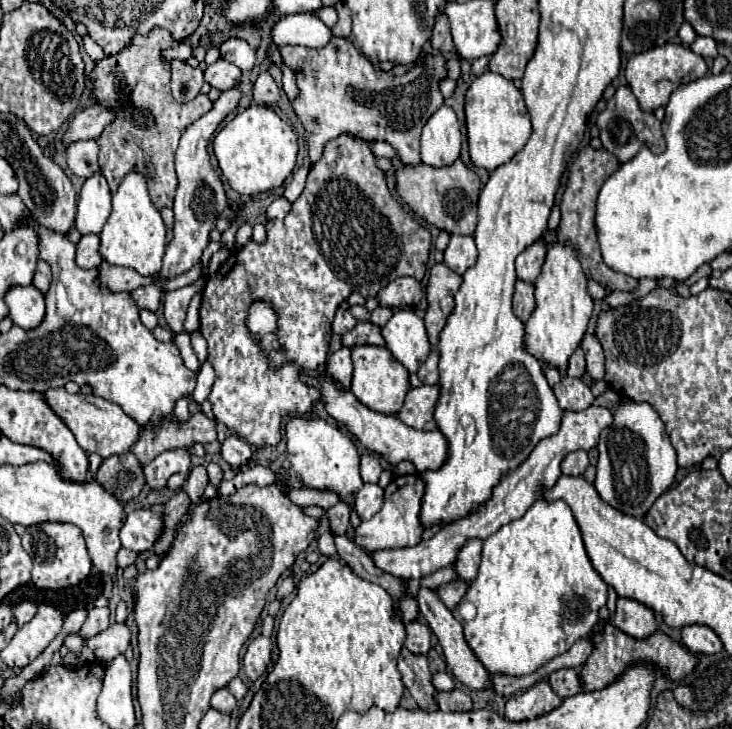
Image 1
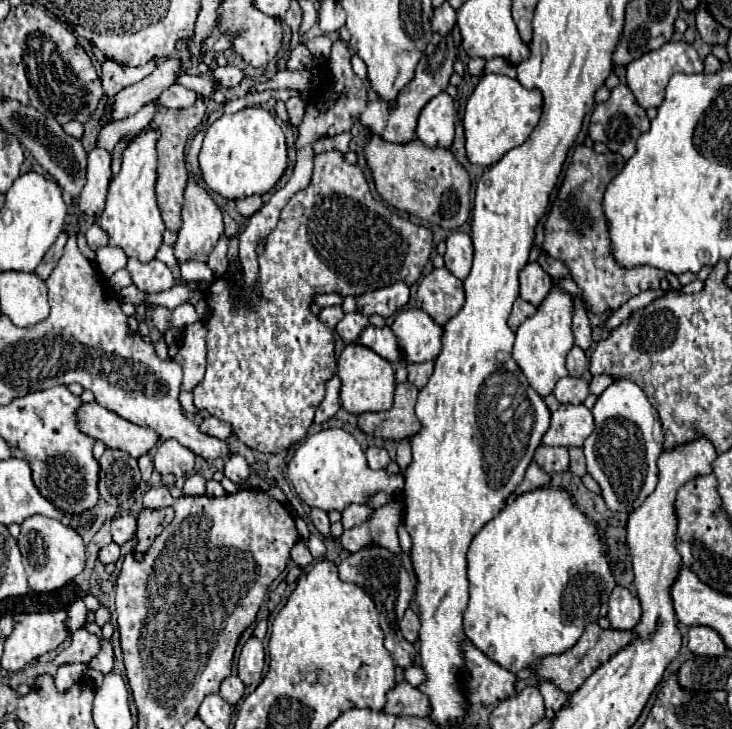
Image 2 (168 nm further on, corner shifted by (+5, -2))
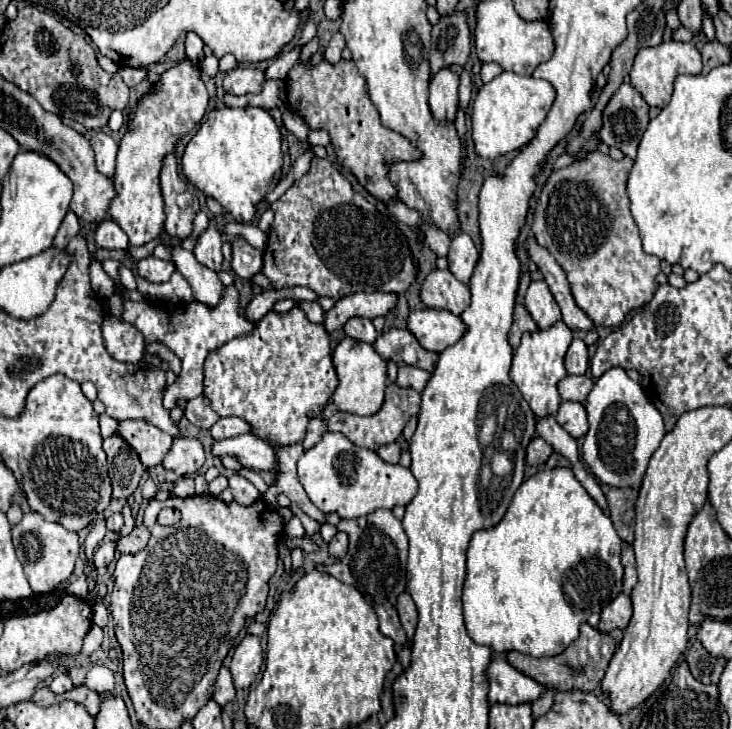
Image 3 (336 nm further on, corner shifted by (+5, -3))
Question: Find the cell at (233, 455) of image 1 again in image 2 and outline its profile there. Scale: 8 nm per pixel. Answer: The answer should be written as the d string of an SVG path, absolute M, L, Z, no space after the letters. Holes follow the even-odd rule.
M231 455L227 459L227 463L225 463L225 471L223 473L225 473L225 477L229 481L233 481L237 485L245 485L247 479L249 479L249 475L251 475L249 465L247 465L247 461L241 455Z

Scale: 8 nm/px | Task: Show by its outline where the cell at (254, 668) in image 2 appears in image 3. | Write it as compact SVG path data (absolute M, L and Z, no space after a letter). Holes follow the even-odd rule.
M245 636L243 642L237 646L233 660L231 660L231 674L237 690L249 688L257 674L261 672L263 664L263 650L261 650L260 638L257 636Z

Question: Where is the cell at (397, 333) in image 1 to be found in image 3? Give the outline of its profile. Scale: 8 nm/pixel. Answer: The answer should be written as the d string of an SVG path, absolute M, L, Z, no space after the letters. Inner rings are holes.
M425 308L409 314L407 330L417 338L421 348L433 354L441 354L461 338L465 324L461 324L461 318L453 316L451 312Z

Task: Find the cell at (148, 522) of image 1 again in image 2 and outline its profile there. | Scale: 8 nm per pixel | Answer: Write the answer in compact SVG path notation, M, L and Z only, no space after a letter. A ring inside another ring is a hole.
M121 515L117 519L111 521L111 535L113 541L117 545L123 545L125 541L129 541L135 535L135 527L137 527L137 519L131 515Z

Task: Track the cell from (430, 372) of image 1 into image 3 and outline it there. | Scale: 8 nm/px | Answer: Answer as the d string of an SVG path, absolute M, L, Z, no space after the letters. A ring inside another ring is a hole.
M401 366L399 376L397 376L397 384L401 388L413 388L417 392L423 392L429 376L431 374L427 370L421 370L417 366Z

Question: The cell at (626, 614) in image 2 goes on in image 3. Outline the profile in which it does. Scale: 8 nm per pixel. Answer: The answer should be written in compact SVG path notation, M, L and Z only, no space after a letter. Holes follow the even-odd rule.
M619 594L609 606L603 608L601 612L601 622L599 622L599 630L601 632L609 632L613 628L621 628L625 630L629 620L633 614L633 604L631 598L625 594Z

